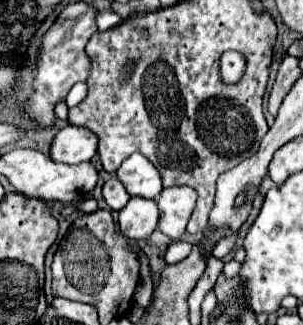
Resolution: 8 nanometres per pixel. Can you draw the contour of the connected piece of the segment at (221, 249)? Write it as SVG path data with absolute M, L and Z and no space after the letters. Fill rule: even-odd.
M239 233L221 239L221 241L217 243L215 251L213 251L213 257L215 257L215 259L225 259L225 255L229 255L229 253L235 249L235 241L237 241L237 237L239 237Z

